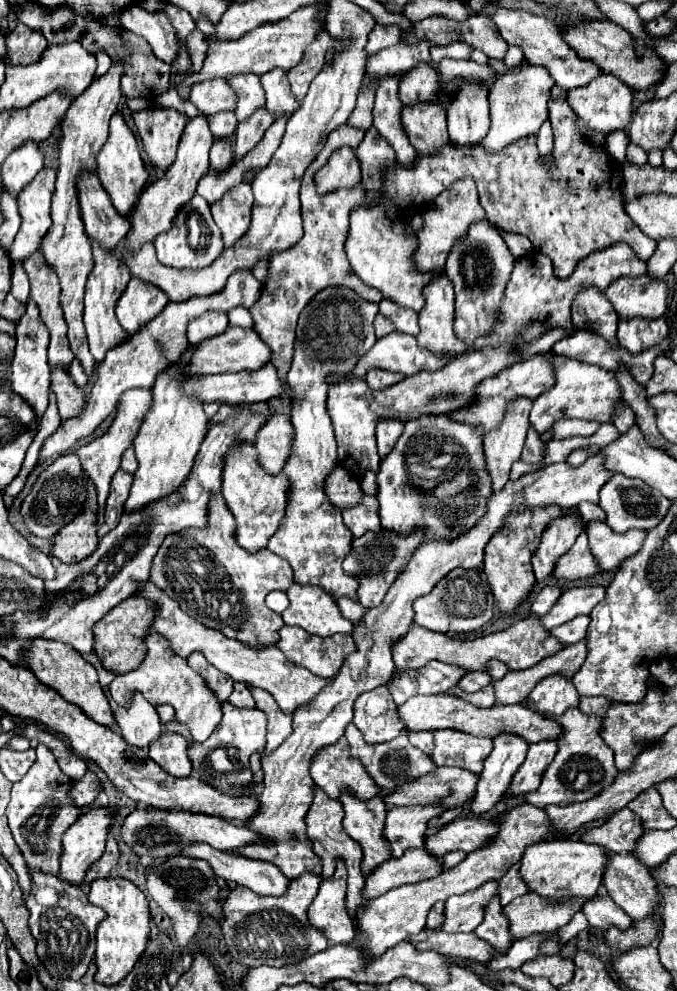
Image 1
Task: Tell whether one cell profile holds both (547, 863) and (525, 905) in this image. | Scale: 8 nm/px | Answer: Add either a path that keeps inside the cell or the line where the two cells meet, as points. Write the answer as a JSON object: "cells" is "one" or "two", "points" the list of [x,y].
{"cells":"two","points":[[528,891],[534,892],[535,894],[538,894],[540,897],[554,900],[586,899]]}

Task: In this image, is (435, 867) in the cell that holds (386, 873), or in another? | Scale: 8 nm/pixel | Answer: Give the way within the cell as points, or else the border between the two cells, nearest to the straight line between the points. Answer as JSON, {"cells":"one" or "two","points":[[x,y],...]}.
{"cells":"one","points":[[385,870]]}

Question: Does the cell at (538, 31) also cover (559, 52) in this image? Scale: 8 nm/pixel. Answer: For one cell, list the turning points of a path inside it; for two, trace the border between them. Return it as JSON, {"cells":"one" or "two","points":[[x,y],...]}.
{"cells":"one","points":[[551,40]]}

